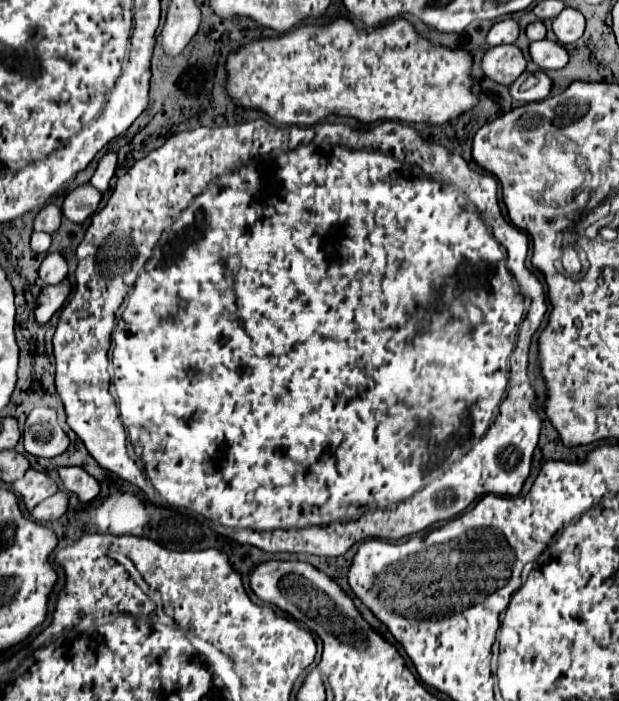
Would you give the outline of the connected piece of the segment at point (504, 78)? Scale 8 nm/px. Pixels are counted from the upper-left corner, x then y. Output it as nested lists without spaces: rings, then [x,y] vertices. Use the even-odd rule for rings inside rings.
[[[498,45],[484,55],[482,69],[500,85],[510,85],[526,69],[526,59],[516,45]]]

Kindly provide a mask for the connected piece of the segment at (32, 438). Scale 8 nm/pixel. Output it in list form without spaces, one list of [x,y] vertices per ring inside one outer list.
[[[34,409],[24,427],[24,447],[26,453],[34,457],[58,457],[70,445],[68,435],[58,425],[58,417],[54,409]]]

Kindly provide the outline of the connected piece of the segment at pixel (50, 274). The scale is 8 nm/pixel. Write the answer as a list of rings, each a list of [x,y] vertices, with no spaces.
[[[48,253],[48,255],[42,259],[40,279],[42,279],[44,283],[62,281],[66,275],[68,275],[68,265],[66,265],[66,259],[64,259],[60,253]]]

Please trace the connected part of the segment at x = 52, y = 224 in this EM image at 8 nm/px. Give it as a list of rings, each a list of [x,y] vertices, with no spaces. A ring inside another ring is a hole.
[[[44,205],[36,219],[34,219],[34,231],[46,231],[46,233],[54,233],[58,227],[60,227],[60,209],[56,205]]]

